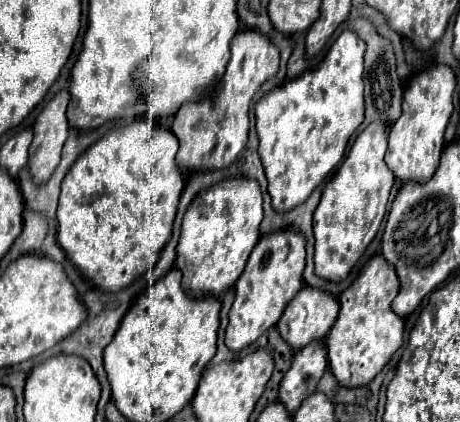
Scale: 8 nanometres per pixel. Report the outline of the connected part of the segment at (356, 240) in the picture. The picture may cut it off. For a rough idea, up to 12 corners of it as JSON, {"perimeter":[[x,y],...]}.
{"perimeter":[[367,125],[313,215],[315,275],[343,281],[377,235],[395,175]]}

